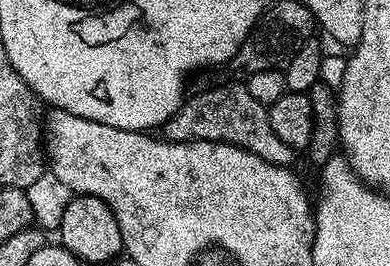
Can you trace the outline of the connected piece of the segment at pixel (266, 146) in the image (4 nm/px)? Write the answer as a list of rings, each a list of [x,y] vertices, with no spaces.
[[[221,84],[211,90],[202,90],[185,99],[182,107],[175,112],[166,122],[164,137],[168,142],[227,142],[233,146],[239,146],[250,150],[256,156],[260,156],[269,162],[275,162],[278,166],[290,166],[295,151],[290,149],[276,132],[272,132],[270,112],[267,107],[260,104],[248,92],[242,84]]]

